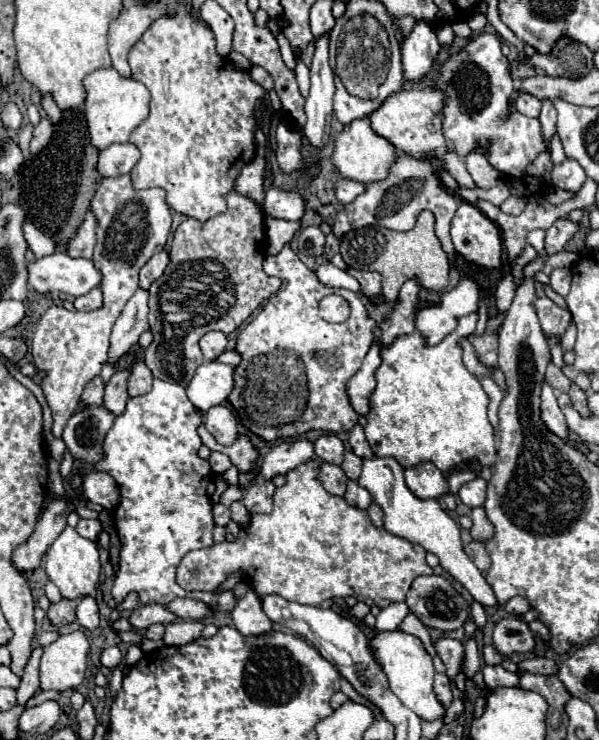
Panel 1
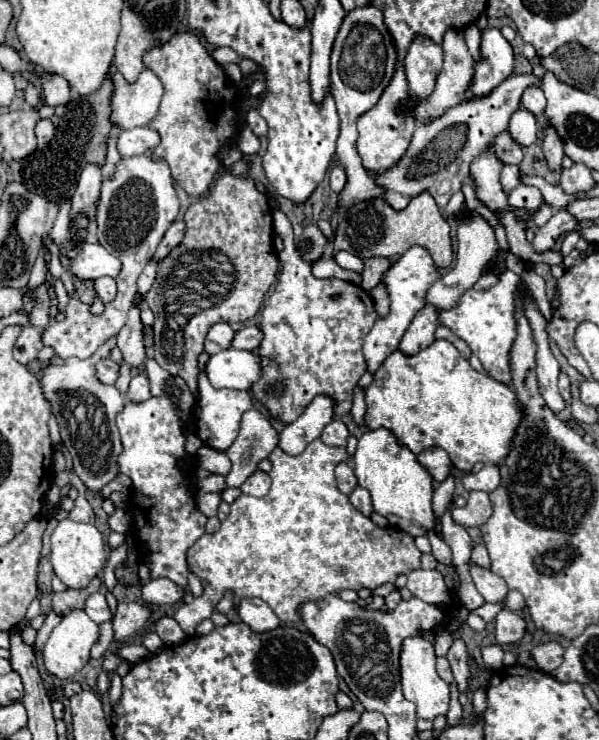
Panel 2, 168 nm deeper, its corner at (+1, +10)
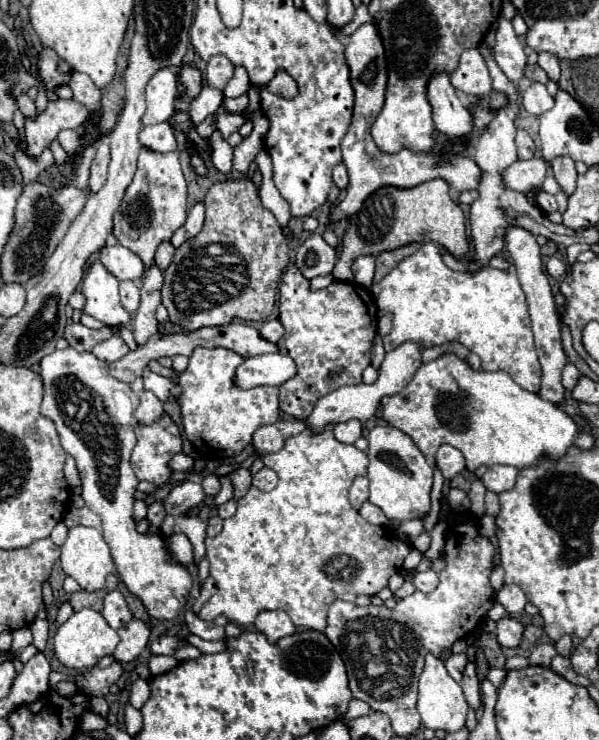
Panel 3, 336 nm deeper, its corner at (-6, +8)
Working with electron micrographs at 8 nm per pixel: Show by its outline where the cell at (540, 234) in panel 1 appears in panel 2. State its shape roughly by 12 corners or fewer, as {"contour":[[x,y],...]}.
{"contour":[[544,207],[532,217],[534,227],[544,227],[554,209]]}

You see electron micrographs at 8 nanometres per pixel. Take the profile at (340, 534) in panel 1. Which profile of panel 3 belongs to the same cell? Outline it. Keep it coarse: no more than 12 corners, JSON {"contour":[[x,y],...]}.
{"contour":[[333,425],[263,455],[205,539],[199,617],[283,609],[325,631],[377,595],[411,547],[347,491],[367,455]]}

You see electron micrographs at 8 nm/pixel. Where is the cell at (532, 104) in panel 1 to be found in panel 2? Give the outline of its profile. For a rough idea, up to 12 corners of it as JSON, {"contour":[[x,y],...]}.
{"contour":[[528,87],[522,95],[522,107],[542,115],[546,97],[540,87]]}

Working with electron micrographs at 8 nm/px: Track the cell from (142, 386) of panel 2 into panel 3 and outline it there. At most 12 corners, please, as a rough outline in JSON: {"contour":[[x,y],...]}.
{"contour":[[141,393],[135,419],[151,425],[163,415],[163,403],[151,393]]}

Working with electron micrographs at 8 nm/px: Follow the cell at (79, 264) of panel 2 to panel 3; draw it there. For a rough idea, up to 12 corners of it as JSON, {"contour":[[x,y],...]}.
{"contour":[[123,245],[103,247],[99,261],[117,279],[141,279],[143,261]]}

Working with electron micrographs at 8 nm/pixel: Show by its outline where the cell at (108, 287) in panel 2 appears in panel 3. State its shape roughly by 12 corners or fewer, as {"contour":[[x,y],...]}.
{"contour":[[121,281],[121,303],[135,312],[140,290],[134,281]]}

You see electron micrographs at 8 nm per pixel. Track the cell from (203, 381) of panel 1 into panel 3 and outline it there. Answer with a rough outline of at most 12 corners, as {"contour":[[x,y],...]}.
{"contour":[[283,353],[249,357],[237,367],[241,389],[283,385],[297,373]]}

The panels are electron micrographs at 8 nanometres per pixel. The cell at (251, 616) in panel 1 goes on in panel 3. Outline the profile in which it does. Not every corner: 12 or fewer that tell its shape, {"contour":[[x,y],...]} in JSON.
{"contour":[[263,611],[255,629],[271,643],[293,635],[297,627],[285,611]]}

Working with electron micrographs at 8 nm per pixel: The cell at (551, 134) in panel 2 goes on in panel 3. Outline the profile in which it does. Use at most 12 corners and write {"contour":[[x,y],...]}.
{"contour":[[571,157],[551,161],[553,175],[569,197],[577,187],[575,161]]}

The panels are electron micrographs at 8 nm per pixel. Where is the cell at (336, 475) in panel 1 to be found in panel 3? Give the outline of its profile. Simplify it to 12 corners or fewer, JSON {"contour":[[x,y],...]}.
{"contour":[[357,477],[349,489],[351,505],[359,507],[369,499],[367,477]]}

